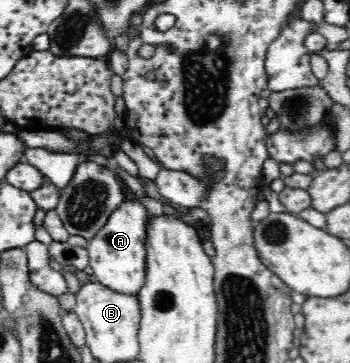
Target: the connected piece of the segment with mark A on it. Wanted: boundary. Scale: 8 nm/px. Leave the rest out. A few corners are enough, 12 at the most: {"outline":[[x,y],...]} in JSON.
{"outline":[[127,191],[89,241],[97,281],[135,297],[149,215]]}

